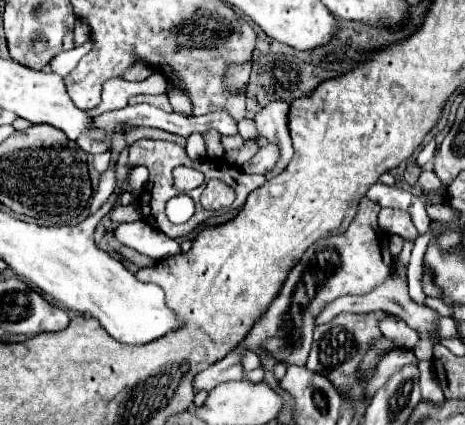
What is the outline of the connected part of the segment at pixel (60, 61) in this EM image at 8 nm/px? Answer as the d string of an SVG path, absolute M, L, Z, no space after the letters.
M89 38L85 44L77 46L77 48L73 48L73 50L67 50L67 52L57 54L57 56L51 60L51 70L57 72L59 76L67 76L67 74L75 68L75 62L79 62L79 58L81 58L83 54L87 54L91 48L93 48L93 44L91 44L91 38Z

